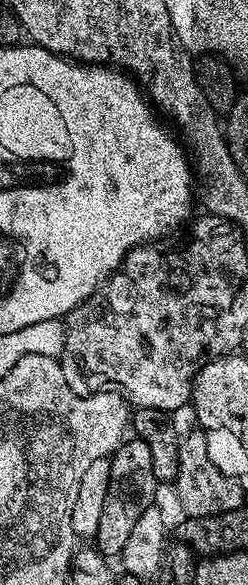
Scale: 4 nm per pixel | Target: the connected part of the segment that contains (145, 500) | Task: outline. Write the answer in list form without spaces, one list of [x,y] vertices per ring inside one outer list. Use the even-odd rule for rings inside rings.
[[[138,438],[124,439],[110,457],[109,490],[105,498],[105,506],[101,509],[101,522],[97,525],[97,534],[93,537],[94,547],[108,558],[122,557],[125,545],[133,531],[137,518],[145,514],[156,503],[155,487],[157,481],[153,474],[153,454],[149,454],[149,446]]]

